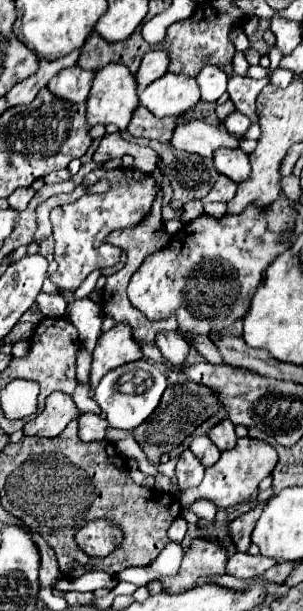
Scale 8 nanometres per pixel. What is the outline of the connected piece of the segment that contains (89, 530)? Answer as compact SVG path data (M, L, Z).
M98 518L82 526L74 538L78 548L84 550L84 554L104 558L110 554L112 548L118 548L118 544L122 542L122 530L110 520Z

